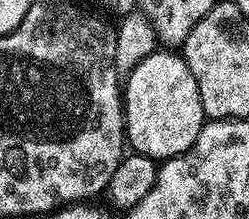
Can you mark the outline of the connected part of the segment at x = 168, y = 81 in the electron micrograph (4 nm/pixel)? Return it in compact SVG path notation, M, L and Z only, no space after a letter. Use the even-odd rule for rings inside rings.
M156 50L125 78L122 89L125 140L132 153L162 162L180 156L201 134L205 123L197 78L175 50Z

